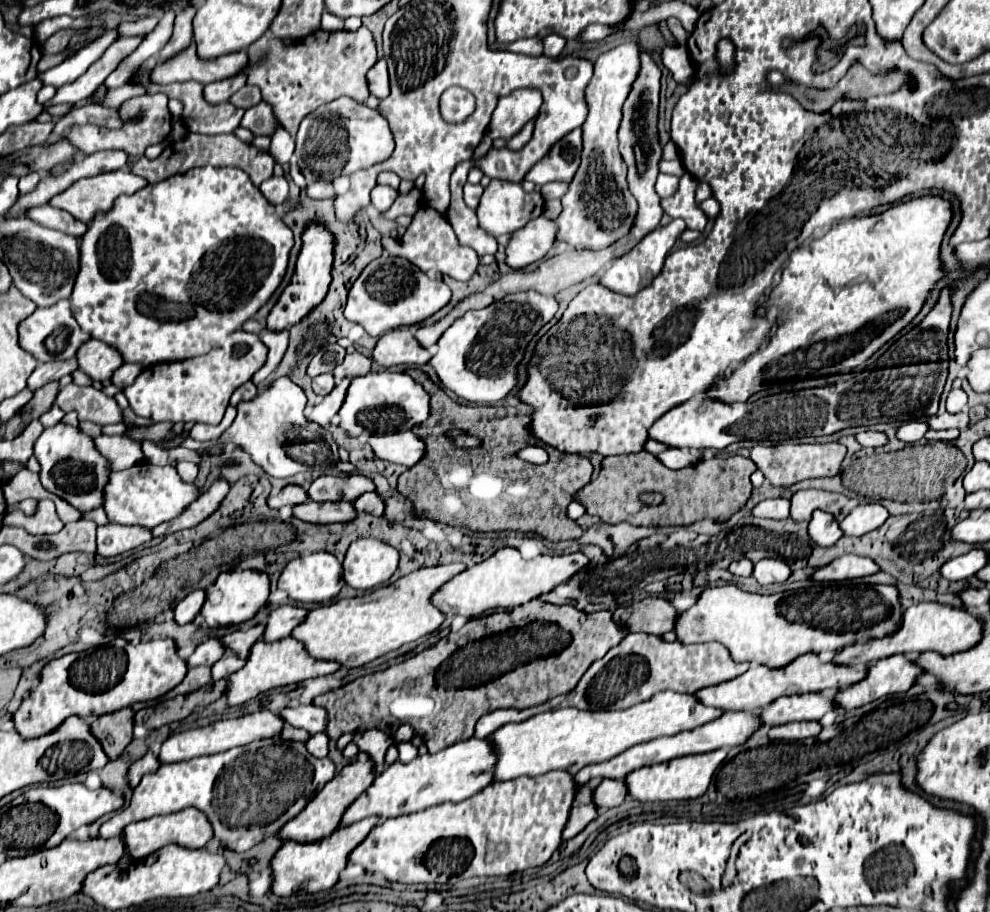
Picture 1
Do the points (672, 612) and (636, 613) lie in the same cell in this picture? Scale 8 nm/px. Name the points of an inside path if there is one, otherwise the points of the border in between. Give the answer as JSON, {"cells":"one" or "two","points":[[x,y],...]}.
{"cells":"one","points":[[654,613]]}

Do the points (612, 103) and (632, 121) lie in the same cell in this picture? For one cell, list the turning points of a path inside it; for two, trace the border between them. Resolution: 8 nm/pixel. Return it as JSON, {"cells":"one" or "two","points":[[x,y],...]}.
{"cells":"two","points":[[627,176],[626,164],[618,149],[618,129],[622,120],[623,104],[629,95],[634,79],[637,78],[640,68],[640,56]]}

